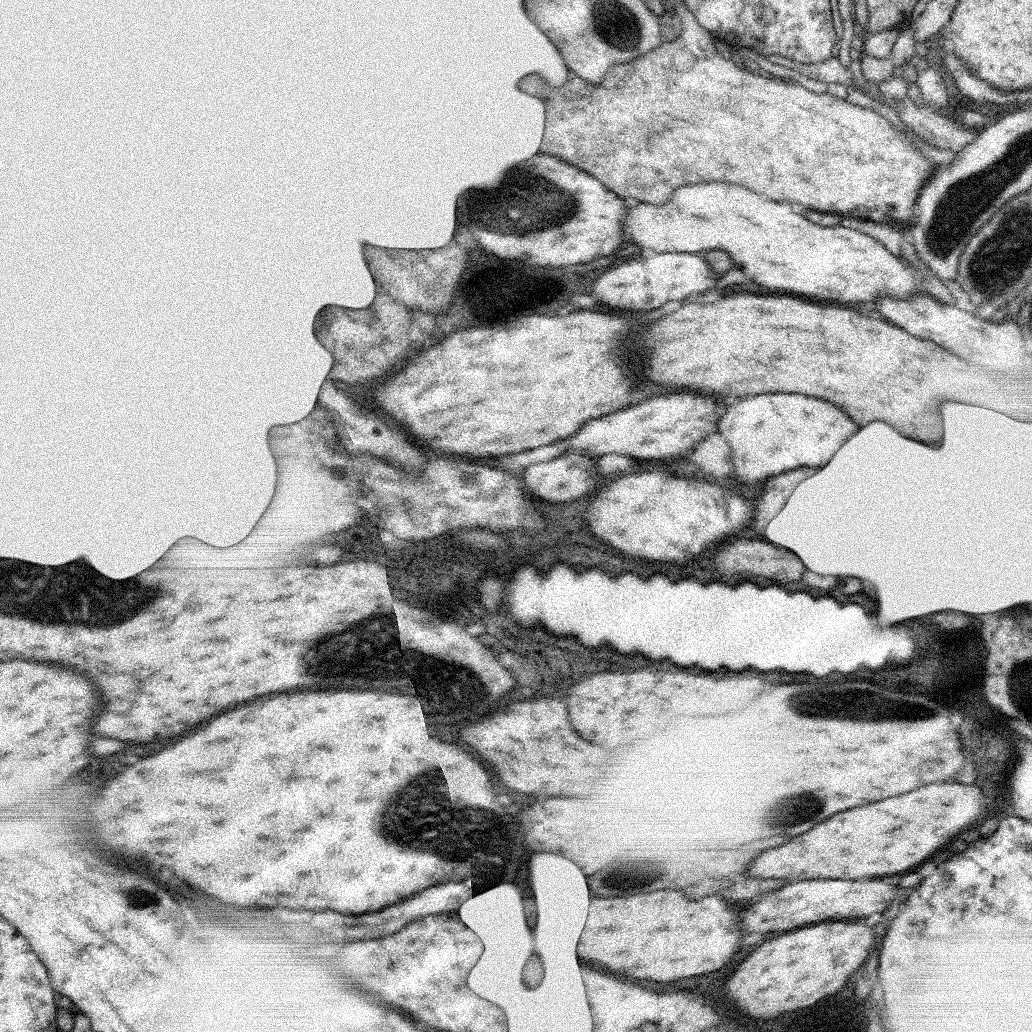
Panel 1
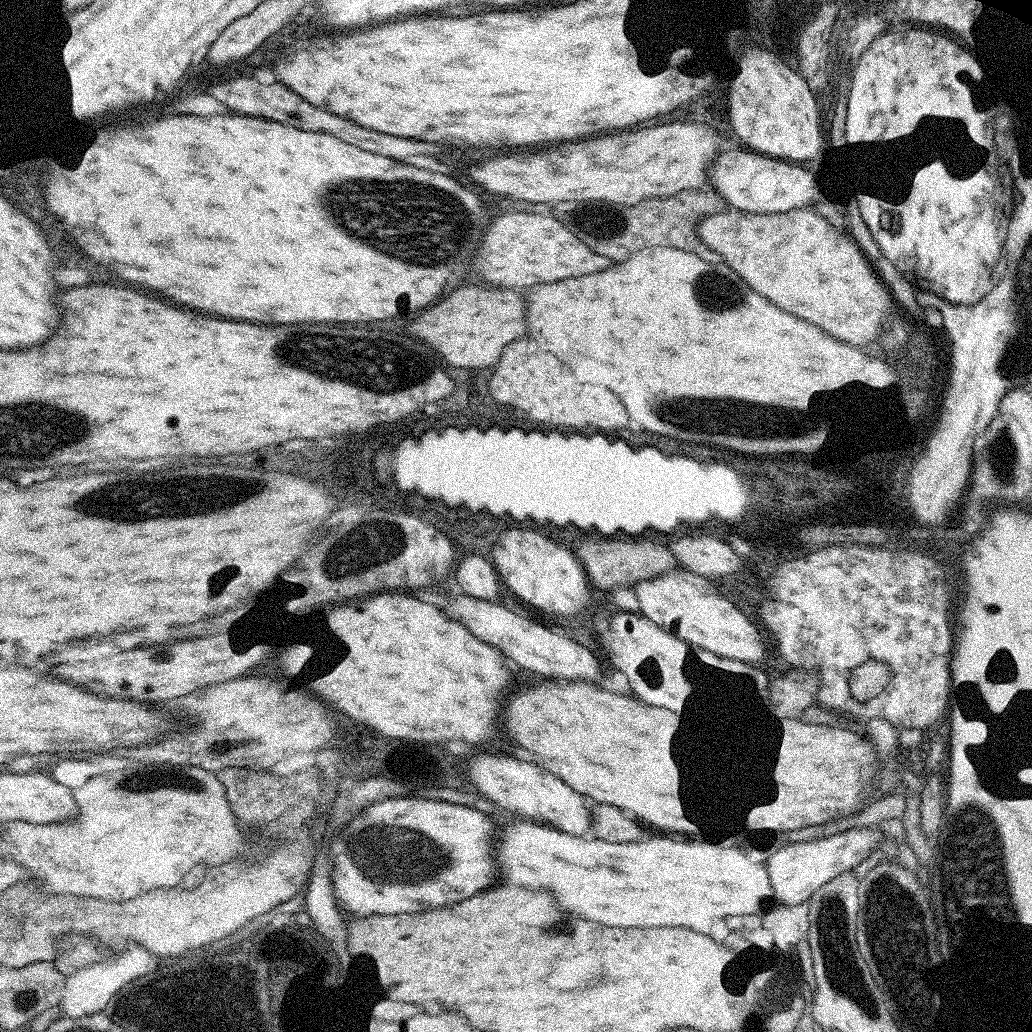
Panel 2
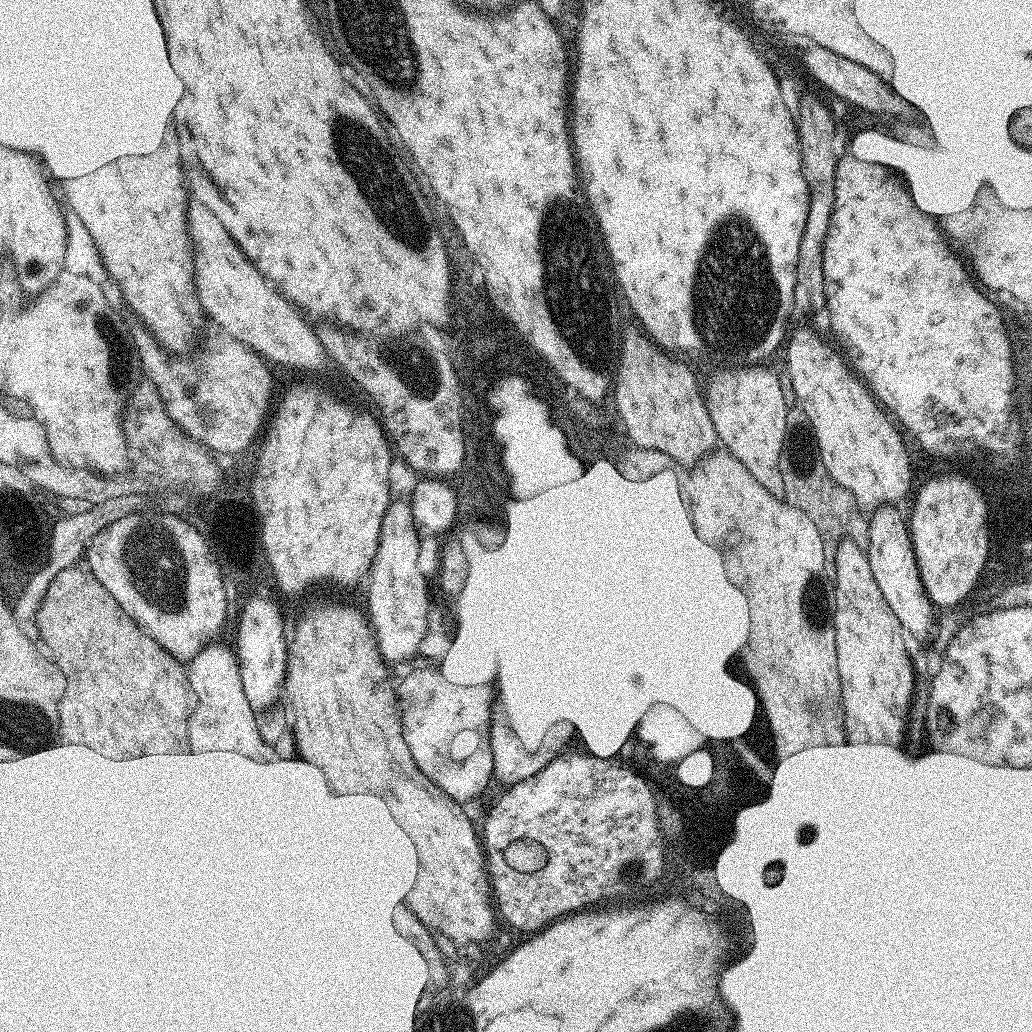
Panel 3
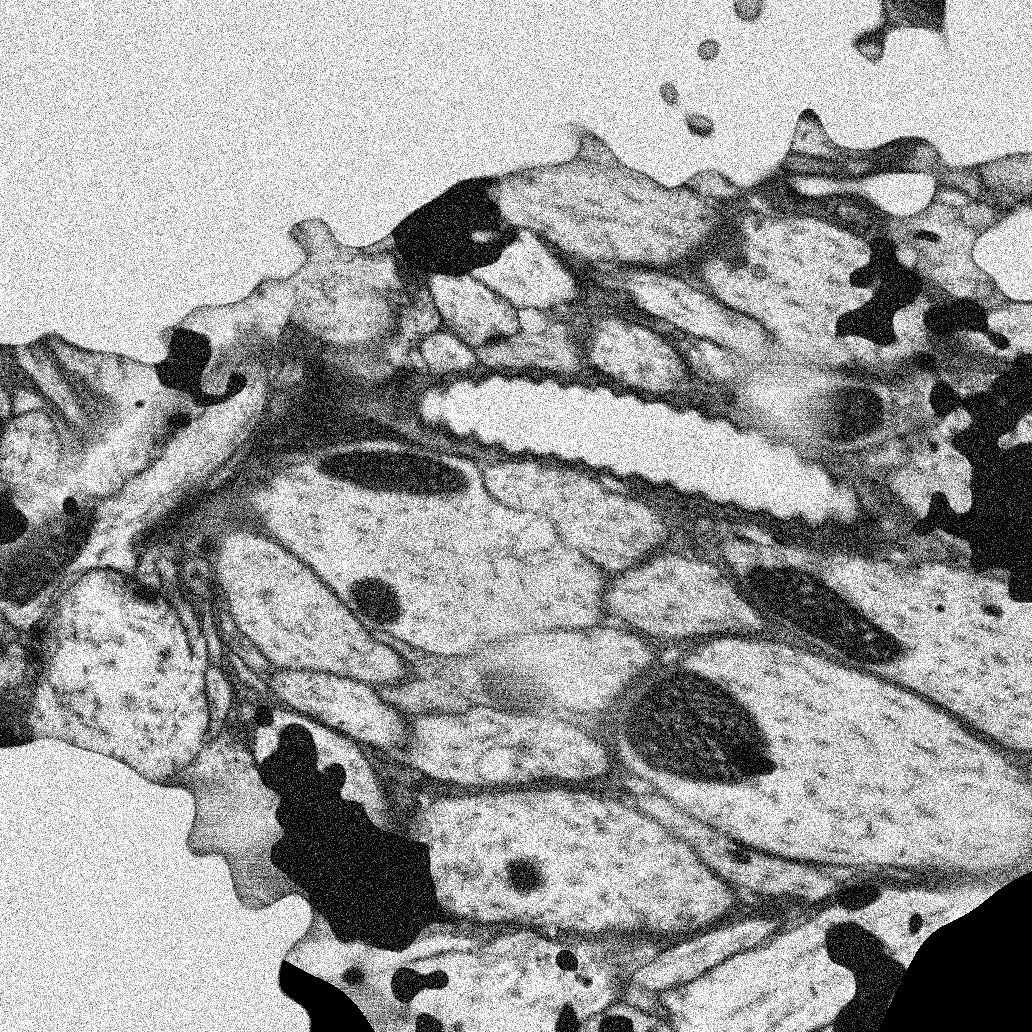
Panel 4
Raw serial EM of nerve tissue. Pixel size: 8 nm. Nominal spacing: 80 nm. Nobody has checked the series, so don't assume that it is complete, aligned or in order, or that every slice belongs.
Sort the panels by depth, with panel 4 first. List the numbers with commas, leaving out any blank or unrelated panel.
4, 2, 3, 1

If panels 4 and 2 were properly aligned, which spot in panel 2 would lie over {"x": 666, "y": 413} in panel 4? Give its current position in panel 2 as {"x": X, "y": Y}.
{"x": 492, "y": 505}

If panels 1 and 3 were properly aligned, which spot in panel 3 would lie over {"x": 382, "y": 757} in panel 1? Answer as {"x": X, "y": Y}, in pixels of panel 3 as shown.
{"x": 678, "y": 255}

